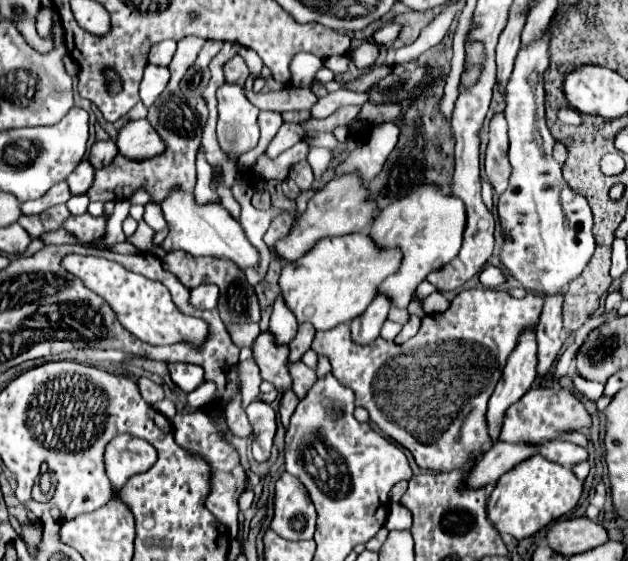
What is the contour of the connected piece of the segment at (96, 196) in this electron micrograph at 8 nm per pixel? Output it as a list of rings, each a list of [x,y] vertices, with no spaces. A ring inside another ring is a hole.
[[[184,37],[182,41],[178,41],[178,49],[168,65],[170,75],[172,75],[168,81],[168,87],[164,89],[164,93],[160,93],[160,99],[156,99],[156,103],[152,103],[152,107],[148,109],[148,121],[152,123],[156,133],[160,133],[160,137],[166,143],[164,155],[156,155],[146,161],[132,161],[132,159],[116,155],[116,159],[108,167],[96,169],[92,187],[86,193],[90,201],[102,201],[102,203],[124,201],[124,199],[130,199],[134,191],[144,189],[150,193],[154,203],[162,203],[164,195],[168,195],[172,187],[180,187],[182,191],[194,191],[196,155],[200,149],[204,125],[208,121],[208,107],[204,99],[184,99],[180,91],[180,79],[186,73],[186,69],[194,63],[202,45],[204,45],[204,39],[200,37]]]

